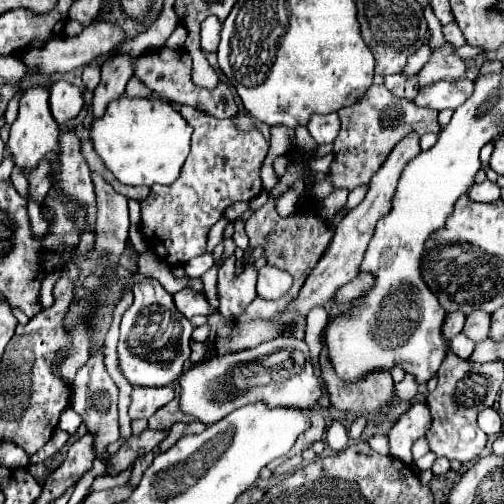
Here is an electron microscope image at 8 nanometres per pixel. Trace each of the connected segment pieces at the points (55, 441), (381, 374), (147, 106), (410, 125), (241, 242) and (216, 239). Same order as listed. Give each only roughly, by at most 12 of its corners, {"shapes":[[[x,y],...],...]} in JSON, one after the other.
{"shapes":[[[56,428],[50,440],[34,455],[38,464],[56,454],[70,435]],[[321,336],[319,368],[335,410],[387,408],[393,380],[387,370],[357,382],[337,378]],[[117,98],[91,122],[123,184],[171,184],[191,128],[161,98]],[[371,86],[337,114],[333,188],[369,186],[409,134],[439,132],[435,110]],[[235,220],[233,240],[237,246],[249,246],[245,220]],[[223,216],[211,230],[207,250],[223,240],[225,226],[229,224],[227,216]]]}

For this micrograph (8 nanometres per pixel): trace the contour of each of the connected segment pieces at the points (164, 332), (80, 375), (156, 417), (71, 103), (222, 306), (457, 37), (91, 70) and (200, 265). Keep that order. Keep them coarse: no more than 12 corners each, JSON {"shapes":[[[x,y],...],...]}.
{"shapes":[[[155,280],[133,286],[119,362],[131,386],[169,386],[193,324]],[[103,348],[71,386],[71,408],[103,454],[119,440],[117,384]],[[179,398],[149,418],[151,430],[169,430],[175,422],[189,422]],[[65,82],[49,88],[55,122],[73,120],[83,108],[83,92]],[[223,260],[217,278],[219,314],[229,320],[257,296],[253,264]],[[457,22],[443,26],[445,40],[453,46],[465,46]],[[91,62],[83,70],[83,86],[93,92],[101,80],[101,66]],[[209,252],[183,266],[187,276],[199,278],[213,266]]]}

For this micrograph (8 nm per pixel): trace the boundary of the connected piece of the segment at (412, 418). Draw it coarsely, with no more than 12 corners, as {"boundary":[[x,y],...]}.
{"boundary":[[413,402],[391,426],[391,456],[411,464],[411,446],[427,434],[431,414]]}

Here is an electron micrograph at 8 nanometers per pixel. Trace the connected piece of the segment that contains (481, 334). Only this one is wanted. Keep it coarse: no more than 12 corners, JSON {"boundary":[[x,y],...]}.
{"boundary":[[483,310],[467,316],[463,332],[473,342],[487,338],[491,316]]}

